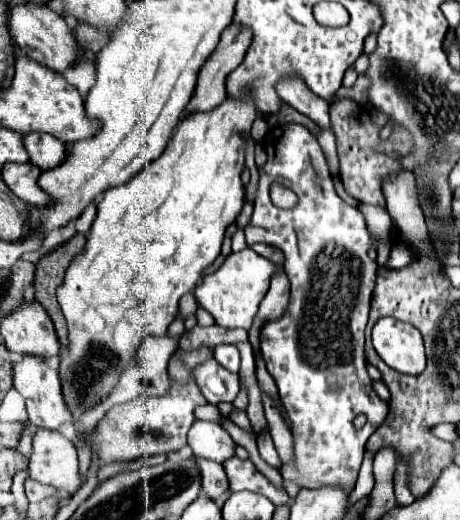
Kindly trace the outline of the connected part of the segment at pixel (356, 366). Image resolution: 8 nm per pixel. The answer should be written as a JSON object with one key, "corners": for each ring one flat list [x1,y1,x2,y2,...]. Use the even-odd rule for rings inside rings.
{"corners":[[288,123,274,127,274,133,268,133,264,137,264,149,268,153,268,161,258,169,260,179,254,199,254,213,250,223,244,227,244,233,248,245,266,243,278,247,284,253,284,271,292,285,290,303,284,315,276,321,266,321,260,329,262,359,268,373,276,381,280,401,292,423,290,431,294,439,294,457,292,461,280,465,280,475,304,489,318,489,322,485,342,485,346,489,352,489,364,459,366,441,388,413,386,401,382,401,372,391,372,379,366,373,364,350,365,329,374,289,366,285,374,285,378,265,368,257,370,235,366,231,362,211,344,203,334,191,332,177,326,169,326,159,320,145,316,143,316,137,304,125],[274,181,282,183,298,195,296,207,278,209,276,205,272,205,268,191],[326,277,332,277,330,307,326,307],[356,415,368,417,362,429,354,429,352,425]]}

